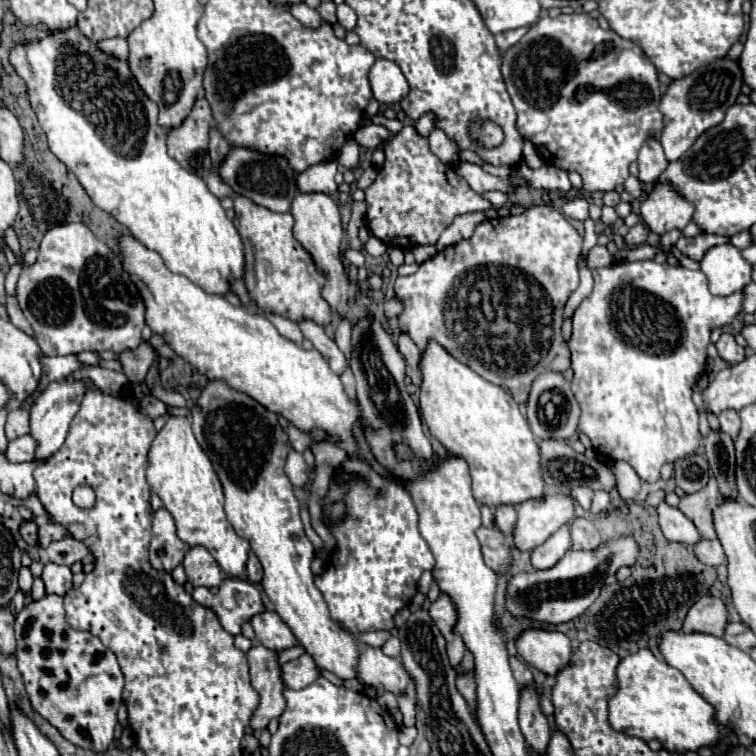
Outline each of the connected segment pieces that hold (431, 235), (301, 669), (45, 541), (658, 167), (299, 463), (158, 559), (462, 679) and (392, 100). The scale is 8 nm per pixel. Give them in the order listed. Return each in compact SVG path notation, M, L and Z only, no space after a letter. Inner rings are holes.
M404 126L402 132L384 144L384 166L378 170L376 180L364 190L368 212L366 228L372 236L380 238L386 246L404 250L414 244L436 244L442 230L450 226L454 216L466 212L486 212L492 204L474 192L454 166L444 164L432 154L428 136L418 134L416 126Z
M302 654L300 658L282 664L282 678L288 688L294 688L294 690L306 688L314 680L318 680L318 676L320 676L320 670L316 668L316 662L308 654Z
M48 522L48 524L44 524L44 526L40 526L40 530L38 530L38 548L46 548L50 542L54 542L54 540L62 540L62 538L66 538L68 536L68 530L62 526L62 524L58 524L58 522Z
M648 140L640 154L638 154L638 166L640 166L640 174L638 174L638 180L642 184L648 184L652 186L664 172L664 168L668 166L668 160L662 152L662 146L660 142L656 140Z
M290 452L288 454L288 460L286 460L286 466L284 466L290 482L294 486L304 486L306 480L308 480L308 466L304 462L304 458L298 454L298 452Z
M166 508L154 512L152 518L152 540L150 540L150 564L156 570L172 572L188 552L188 544L184 544L176 536L176 522Z
M472 672L466 674L466 676L458 676L456 686L458 686L458 692L466 698L466 702L474 708L474 702L476 702L476 688L474 688L474 676L472 676Z
M376 58L370 68L372 94L380 104L396 104L408 94L408 84L396 62Z

